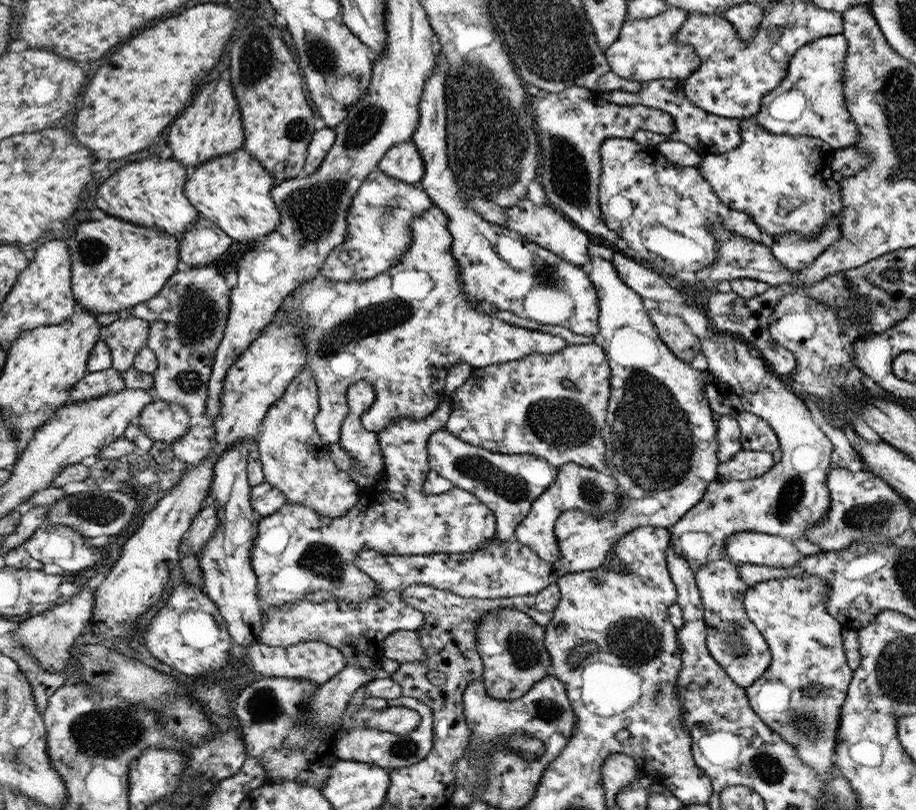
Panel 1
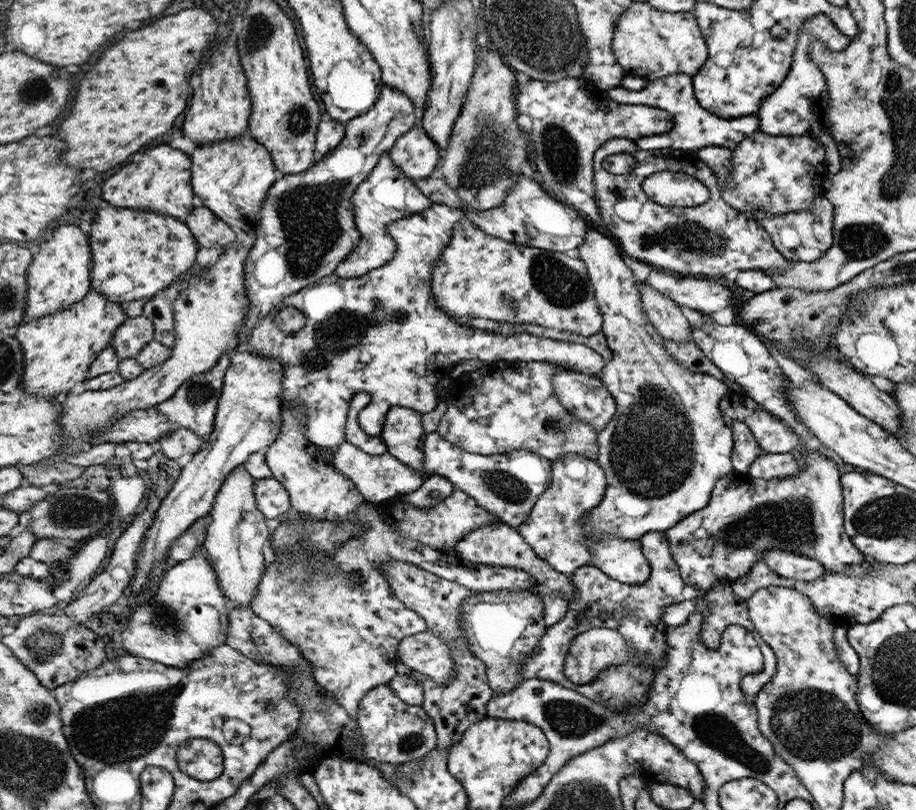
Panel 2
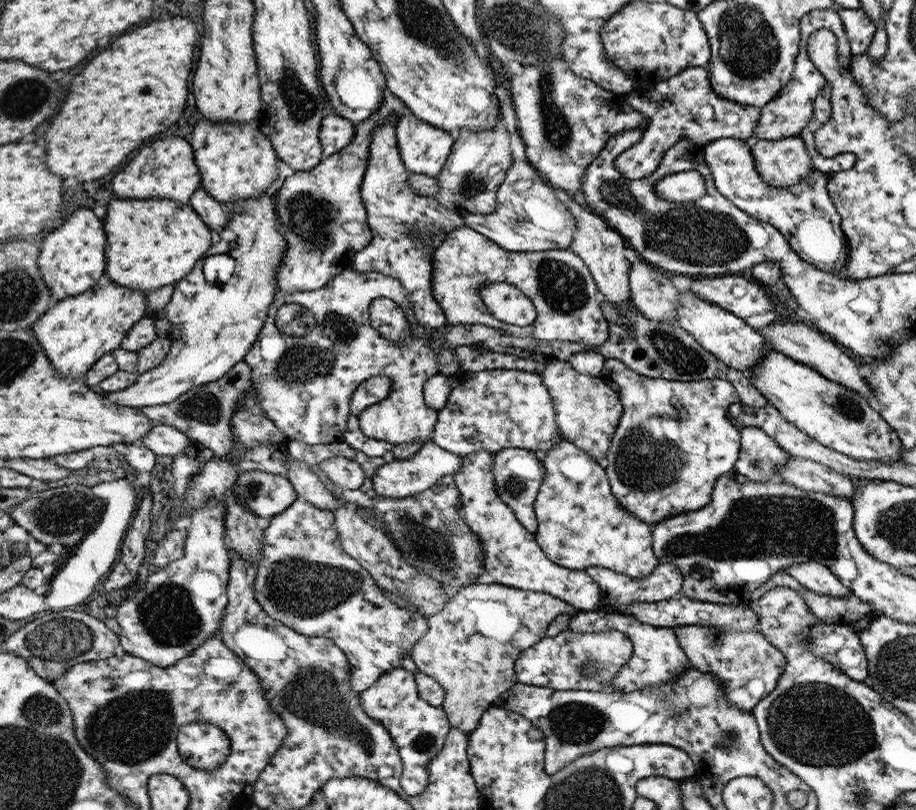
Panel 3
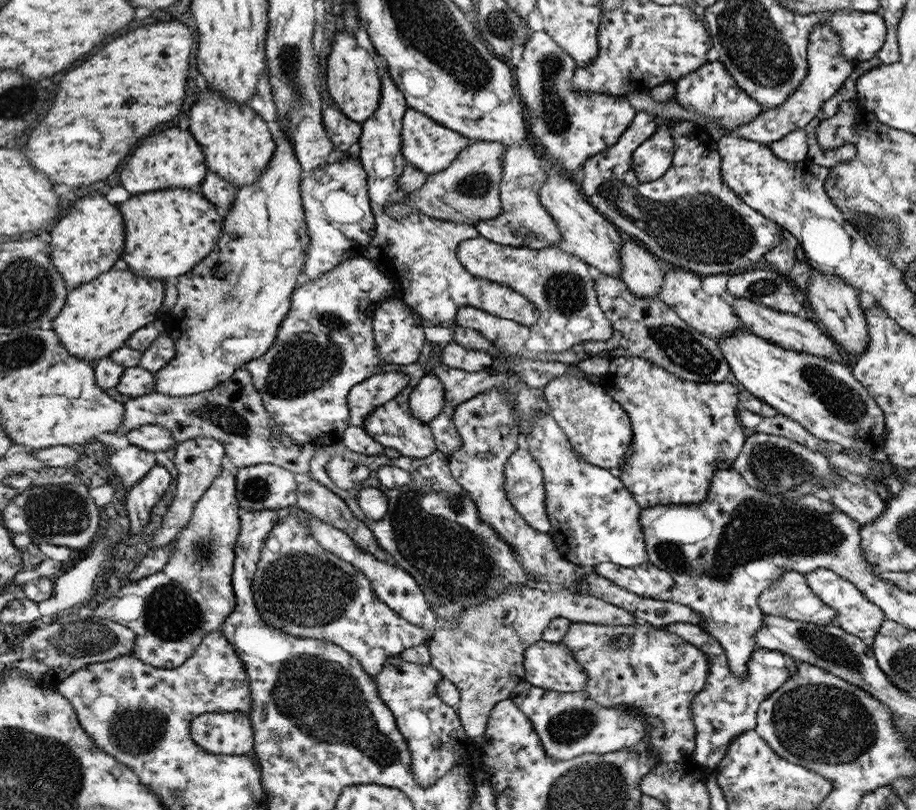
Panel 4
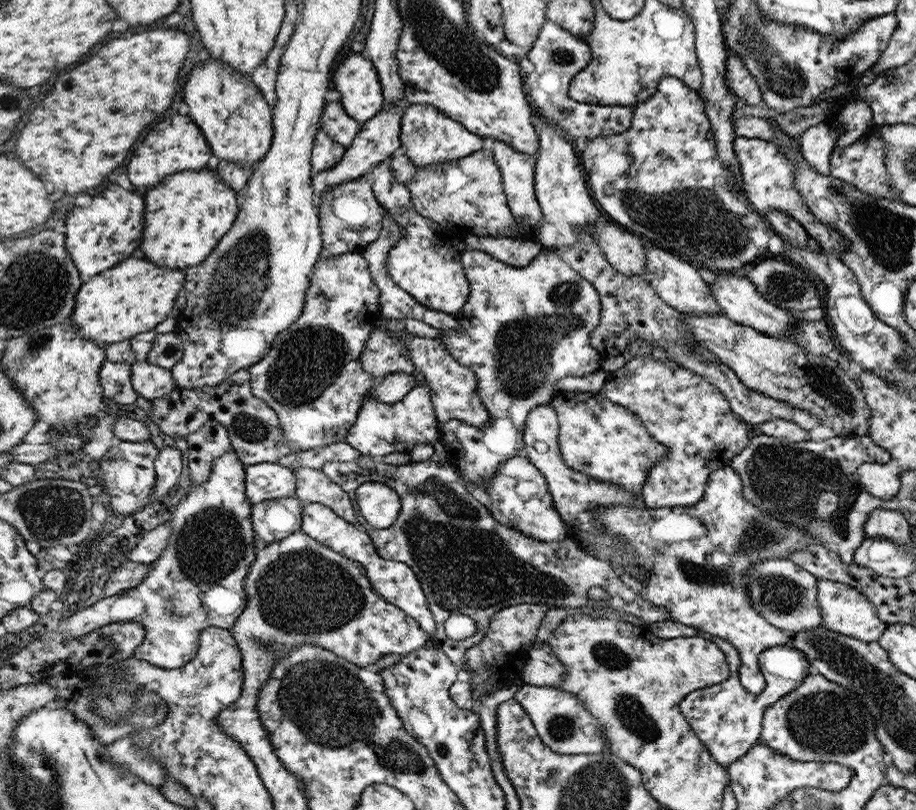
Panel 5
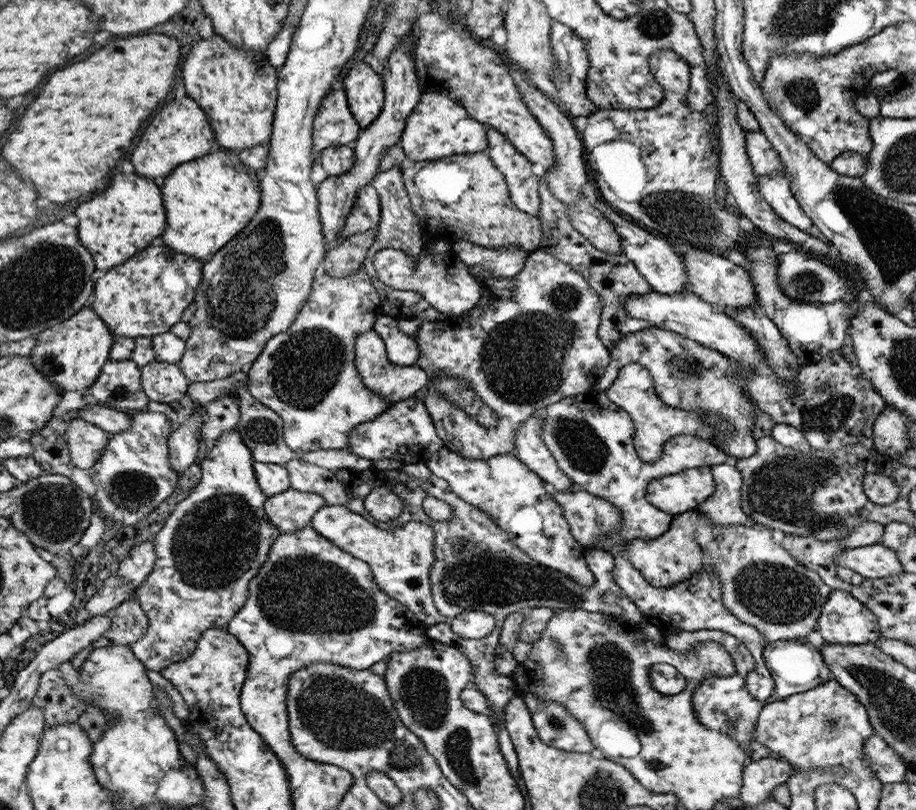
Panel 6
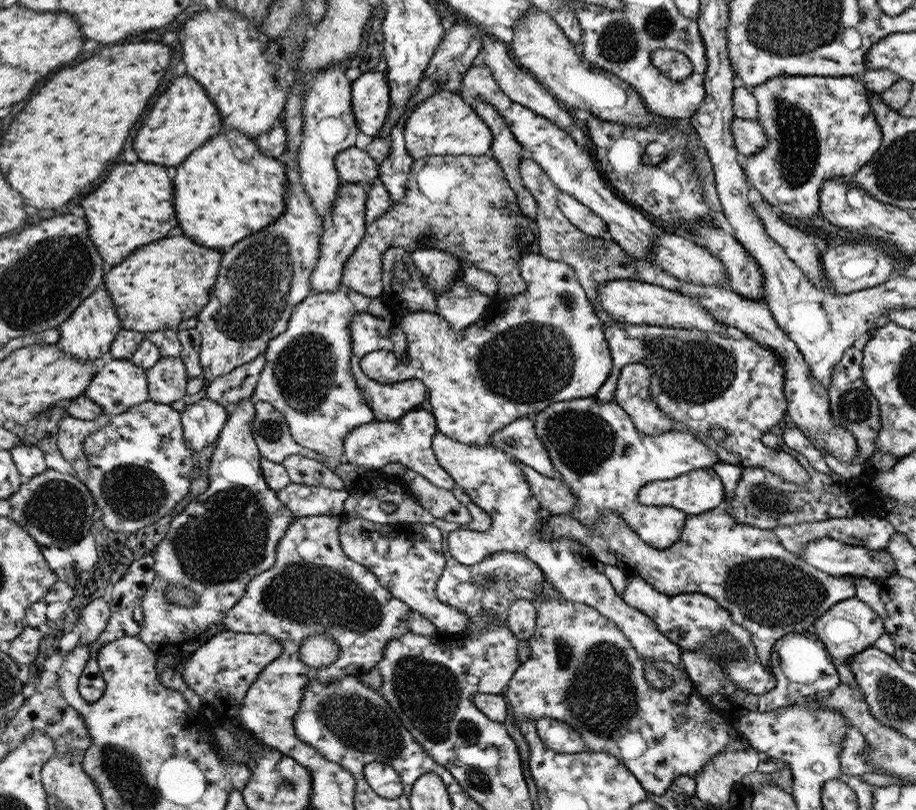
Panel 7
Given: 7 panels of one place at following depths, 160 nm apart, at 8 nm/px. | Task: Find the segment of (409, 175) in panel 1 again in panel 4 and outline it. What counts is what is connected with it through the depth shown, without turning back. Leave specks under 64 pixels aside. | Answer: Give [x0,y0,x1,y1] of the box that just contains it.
[401,108,471,175]

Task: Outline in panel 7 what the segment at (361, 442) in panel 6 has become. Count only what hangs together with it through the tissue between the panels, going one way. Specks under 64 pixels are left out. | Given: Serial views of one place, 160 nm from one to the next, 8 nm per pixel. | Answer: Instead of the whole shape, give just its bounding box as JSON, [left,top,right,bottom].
[344,406,455,491]

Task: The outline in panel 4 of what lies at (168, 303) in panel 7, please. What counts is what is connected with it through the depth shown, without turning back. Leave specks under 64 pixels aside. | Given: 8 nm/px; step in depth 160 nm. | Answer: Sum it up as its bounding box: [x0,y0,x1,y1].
[54,269,166,359]

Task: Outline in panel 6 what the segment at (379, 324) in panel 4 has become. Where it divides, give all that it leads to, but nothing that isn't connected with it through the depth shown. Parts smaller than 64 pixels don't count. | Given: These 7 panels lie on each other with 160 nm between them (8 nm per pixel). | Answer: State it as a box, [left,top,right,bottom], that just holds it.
[356,329,429,408]

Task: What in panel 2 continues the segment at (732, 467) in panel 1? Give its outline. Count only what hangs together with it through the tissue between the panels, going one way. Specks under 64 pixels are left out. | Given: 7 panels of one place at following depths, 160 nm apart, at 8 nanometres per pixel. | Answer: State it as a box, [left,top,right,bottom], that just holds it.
[746,452,800,480]

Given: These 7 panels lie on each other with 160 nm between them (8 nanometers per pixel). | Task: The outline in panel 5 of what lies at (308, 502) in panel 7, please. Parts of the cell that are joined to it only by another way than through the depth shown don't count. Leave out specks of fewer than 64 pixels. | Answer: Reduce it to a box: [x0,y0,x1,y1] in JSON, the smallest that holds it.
[253,497,305,548]

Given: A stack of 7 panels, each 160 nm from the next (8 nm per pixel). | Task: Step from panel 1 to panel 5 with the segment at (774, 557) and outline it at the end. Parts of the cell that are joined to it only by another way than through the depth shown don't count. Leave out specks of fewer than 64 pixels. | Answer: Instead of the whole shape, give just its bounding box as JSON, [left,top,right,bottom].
[819,578,888,642]

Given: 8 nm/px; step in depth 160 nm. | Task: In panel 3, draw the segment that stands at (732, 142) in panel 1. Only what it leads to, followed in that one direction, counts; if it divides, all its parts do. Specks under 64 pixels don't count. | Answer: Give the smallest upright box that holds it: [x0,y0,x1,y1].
[614,67,761,180]

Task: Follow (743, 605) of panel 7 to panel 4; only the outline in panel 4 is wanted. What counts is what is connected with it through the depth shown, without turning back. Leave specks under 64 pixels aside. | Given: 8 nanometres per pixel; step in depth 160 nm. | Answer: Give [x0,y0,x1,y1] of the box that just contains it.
[758,571,838,625]

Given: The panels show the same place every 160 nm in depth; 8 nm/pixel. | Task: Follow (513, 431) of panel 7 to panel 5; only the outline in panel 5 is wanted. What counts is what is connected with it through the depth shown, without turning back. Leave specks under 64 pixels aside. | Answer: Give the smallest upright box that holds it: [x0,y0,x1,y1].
[522,404,634,564]

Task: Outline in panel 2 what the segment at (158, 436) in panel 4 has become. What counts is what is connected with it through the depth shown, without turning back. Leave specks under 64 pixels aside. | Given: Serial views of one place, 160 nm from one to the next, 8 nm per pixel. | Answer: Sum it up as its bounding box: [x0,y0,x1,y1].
[156,427,206,460]

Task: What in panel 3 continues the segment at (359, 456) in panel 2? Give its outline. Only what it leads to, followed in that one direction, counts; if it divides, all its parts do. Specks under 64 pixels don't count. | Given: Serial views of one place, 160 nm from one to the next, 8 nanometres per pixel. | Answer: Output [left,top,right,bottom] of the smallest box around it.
[372,441,545,534]

